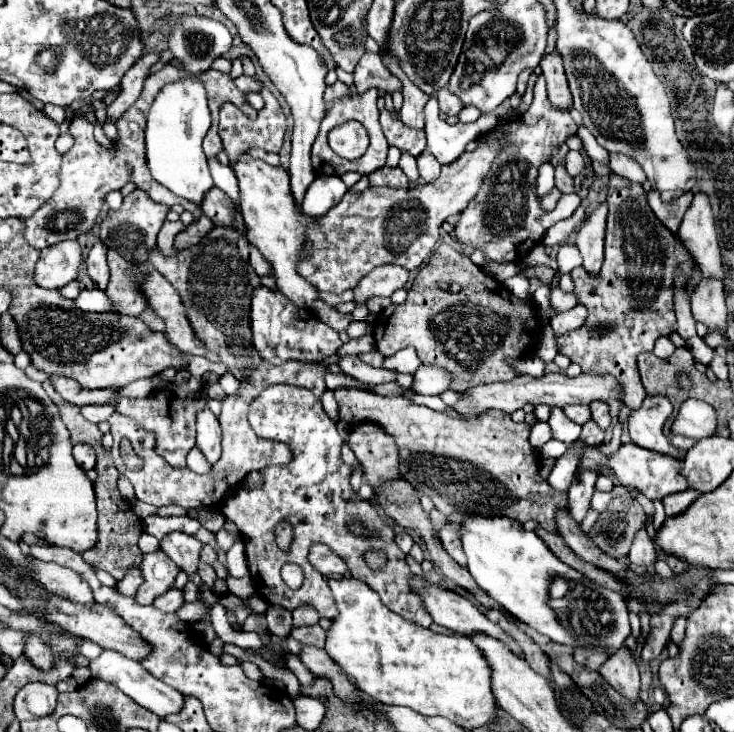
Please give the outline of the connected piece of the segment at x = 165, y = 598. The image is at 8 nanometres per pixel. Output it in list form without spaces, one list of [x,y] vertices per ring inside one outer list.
[[[175,587],[169,589],[167,593],[159,595],[159,597],[153,601],[153,605],[155,605],[159,611],[163,611],[163,613],[173,613],[181,603],[183,603],[183,595],[181,595],[181,591],[175,589]]]

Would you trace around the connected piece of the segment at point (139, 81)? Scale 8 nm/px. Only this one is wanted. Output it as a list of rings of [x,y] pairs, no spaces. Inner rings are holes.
[[[147,51],[147,53],[125,73],[125,77],[123,77],[123,81],[121,81],[121,93],[119,93],[117,99],[107,107],[107,113],[109,113],[111,121],[117,121],[119,113],[123,113],[125,109],[129,109],[129,107],[137,101],[137,97],[139,97],[139,93],[141,93],[141,89],[143,89],[143,81],[145,81],[145,77],[149,75],[149,69],[159,61],[159,57],[161,57],[161,53]]]

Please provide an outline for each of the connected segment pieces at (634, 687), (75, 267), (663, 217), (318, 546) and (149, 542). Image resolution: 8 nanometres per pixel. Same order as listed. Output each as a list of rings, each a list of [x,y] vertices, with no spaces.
[[[625,645],[607,657],[607,661],[601,665],[599,673],[621,695],[625,695],[633,701],[639,699],[639,669],[633,659],[633,653]]]
[[[61,241],[41,251],[35,269],[37,285],[45,289],[61,289],[77,277],[81,267],[81,245],[77,241]]]
[[[651,189],[651,191],[647,193],[649,207],[651,207],[653,213],[657,215],[657,219],[659,219],[669,231],[673,231],[673,233],[679,229],[679,223],[681,223],[681,219],[683,219],[683,213],[685,213],[687,207],[691,205],[691,199],[693,199],[693,193],[691,193],[691,191],[689,191],[689,193],[683,193],[675,203],[665,203],[655,189]]]
[[[313,543],[309,549],[309,563],[323,575],[329,577],[331,573],[347,573],[345,561],[331,551],[325,543]]]
[[[143,533],[141,539],[139,539],[139,549],[143,553],[149,553],[149,551],[157,551],[159,549],[159,539],[149,535],[149,533]]]

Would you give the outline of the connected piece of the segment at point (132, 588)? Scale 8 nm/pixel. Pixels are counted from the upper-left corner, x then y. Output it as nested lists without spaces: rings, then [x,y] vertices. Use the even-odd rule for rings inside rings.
[[[135,569],[133,573],[127,573],[127,575],[119,581],[119,593],[133,597],[133,595],[137,593],[137,589],[139,589],[141,583],[143,583],[143,575],[141,575],[139,569]]]

